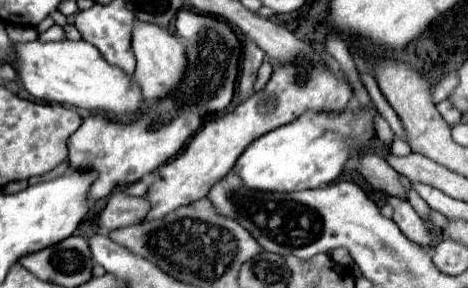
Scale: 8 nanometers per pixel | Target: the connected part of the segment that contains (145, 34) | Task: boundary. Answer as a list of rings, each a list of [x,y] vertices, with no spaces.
[[[135,19],[131,33],[131,47],[137,57],[137,69],[133,73],[133,81],[139,85],[143,101],[159,99],[165,93],[171,93],[175,89],[175,83],[179,83],[179,79],[183,77],[183,67],[187,65],[183,41],[159,25]]]

